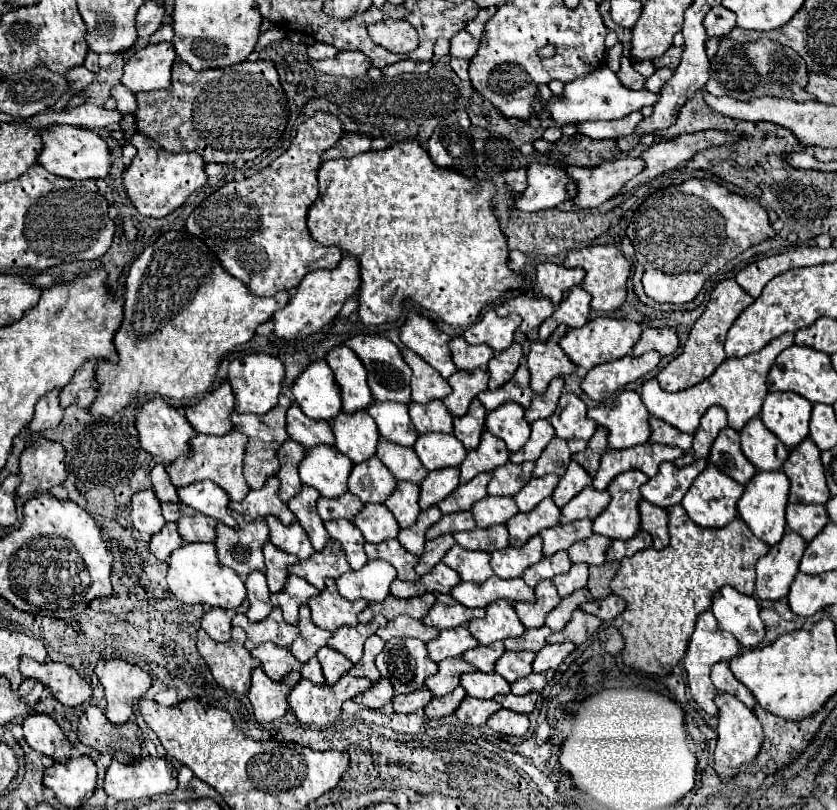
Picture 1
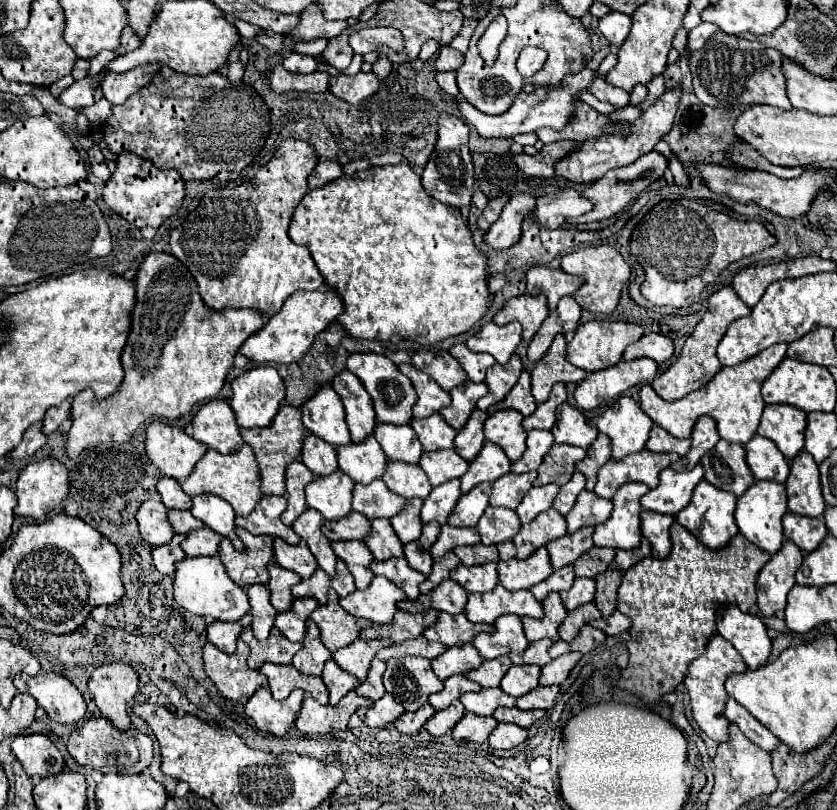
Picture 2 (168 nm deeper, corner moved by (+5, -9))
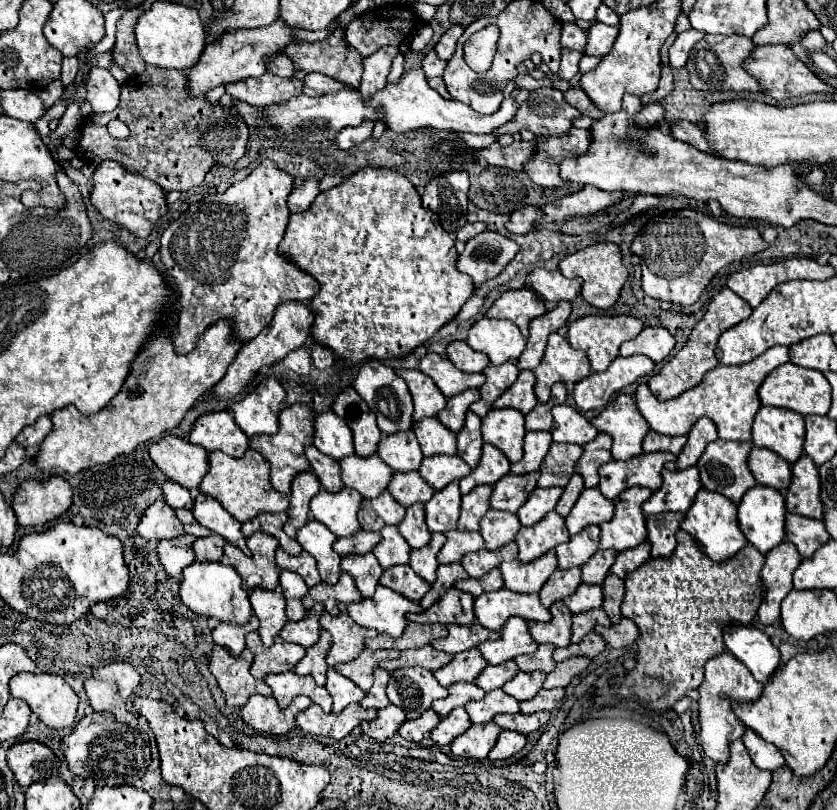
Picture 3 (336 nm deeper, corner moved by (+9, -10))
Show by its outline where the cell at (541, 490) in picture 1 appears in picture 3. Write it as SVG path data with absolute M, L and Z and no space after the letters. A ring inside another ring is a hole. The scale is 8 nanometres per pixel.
M535 488L523 508L517 512L523 526L531 526L539 522L547 512L555 508L563 494L563 488Z

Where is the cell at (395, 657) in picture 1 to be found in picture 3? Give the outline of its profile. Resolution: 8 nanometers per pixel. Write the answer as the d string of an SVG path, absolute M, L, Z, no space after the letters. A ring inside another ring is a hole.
M405 668L395 670L387 684L387 696L391 704L405 710L409 720L419 718L439 698L447 698L449 692L443 688L433 672L427 668Z

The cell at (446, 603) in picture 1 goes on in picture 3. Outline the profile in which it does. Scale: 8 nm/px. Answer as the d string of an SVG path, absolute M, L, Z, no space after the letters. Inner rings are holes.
M475 622L471 626L453 624L447 630L449 630L449 636L445 640L433 640L433 644L431 644L435 650L447 652L447 654L459 654L459 652L465 652L465 650L471 650L471 648L479 646L485 640L501 638L499 632L487 630L479 622Z

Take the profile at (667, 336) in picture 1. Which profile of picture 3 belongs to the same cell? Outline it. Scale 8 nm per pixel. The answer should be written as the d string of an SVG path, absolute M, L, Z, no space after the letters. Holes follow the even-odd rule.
M647 326L641 330L641 334L633 340L627 340L621 344L619 354L621 356L633 356L633 354L645 354L655 364L665 360L669 352L675 346L675 338L667 328L661 326Z

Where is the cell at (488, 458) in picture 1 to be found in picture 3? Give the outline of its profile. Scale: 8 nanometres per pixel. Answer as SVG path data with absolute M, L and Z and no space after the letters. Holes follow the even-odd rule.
M483 444L483 456L479 466L459 482L461 494L469 494L475 486L481 484L495 484L499 478L503 478L509 472L509 466L511 462L505 458L505 454L499 452L499 448Z

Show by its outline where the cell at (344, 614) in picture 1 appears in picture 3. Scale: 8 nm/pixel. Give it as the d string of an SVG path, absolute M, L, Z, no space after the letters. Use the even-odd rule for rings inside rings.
M339 604L339 610L341 610L339 616L331 616L329 612L323 612L321 616L321 626L329 630L333 636L333 648L329 650L329 656L327 656L329 666L351 662L365 650L365 644L363 644L365 638L371 638L377 634L373 630L367 630L355 624L347 614L345 604Z

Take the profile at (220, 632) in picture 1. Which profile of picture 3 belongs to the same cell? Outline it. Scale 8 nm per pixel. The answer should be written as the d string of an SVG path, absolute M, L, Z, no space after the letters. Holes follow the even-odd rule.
M251 616L251 620L245 626L237 626L237 624L219 624L213 630L213 640L215 644L223 646L229 654L239 656L245 648L245 636L249 632L255 632L259 628L259 620L257 616Z

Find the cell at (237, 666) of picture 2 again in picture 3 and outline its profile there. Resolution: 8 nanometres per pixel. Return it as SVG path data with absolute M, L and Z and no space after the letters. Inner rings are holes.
M221 646L213 648L209 668L227 698L227 706L241 708L247 704L249 696L253 696L253 694L271 696L271 688L265 682L255 680L251 676L251 672L249 672L251 664L253 664L253 654L249 648L245 648L241 652L241 656L237 656L237 658L231 656Z

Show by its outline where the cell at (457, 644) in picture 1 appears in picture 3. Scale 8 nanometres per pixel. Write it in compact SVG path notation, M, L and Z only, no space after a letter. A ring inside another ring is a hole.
M471 648L469 652L461 652L461 654L453 656L453 660L445 668L441 668L433 674L435 674L437 682L441 682L447 688L455 682L473 682L483 672L485 666L487 666L487 662L481 656L481 652L477 648Z

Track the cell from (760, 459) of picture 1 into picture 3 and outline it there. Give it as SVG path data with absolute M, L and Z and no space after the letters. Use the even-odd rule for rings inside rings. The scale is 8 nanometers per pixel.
M753 448L749 454L749 468L757 480L757 484L775 488L785 492L791 484L791 464L773 456L773 452L765 452L765 448Z

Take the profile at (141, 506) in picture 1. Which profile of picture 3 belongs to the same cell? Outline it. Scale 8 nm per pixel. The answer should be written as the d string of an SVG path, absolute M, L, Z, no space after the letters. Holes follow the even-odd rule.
M163 498L145 510L145 516L141 518L141 524L137 530L145 540L179 538L185 534L183 524L175 516L175 510Z

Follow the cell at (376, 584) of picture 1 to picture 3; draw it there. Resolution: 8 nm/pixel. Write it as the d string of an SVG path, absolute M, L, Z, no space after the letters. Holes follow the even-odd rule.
M377 586L373 598L347 606L349 616L365 628L389 634L393 638L401 636L407 626L407 612L423 612L423 608L405 596L393 592L391 588Z

